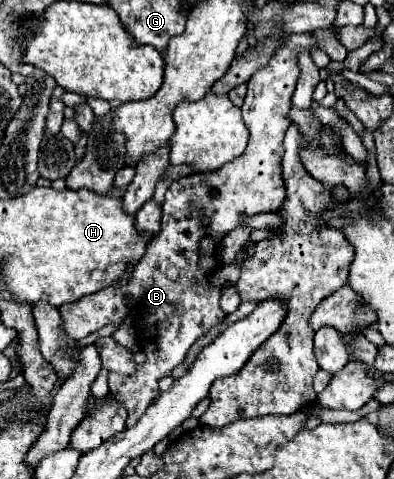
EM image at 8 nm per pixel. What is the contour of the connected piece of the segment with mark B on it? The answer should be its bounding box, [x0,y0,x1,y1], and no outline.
[60,34,316,426]

